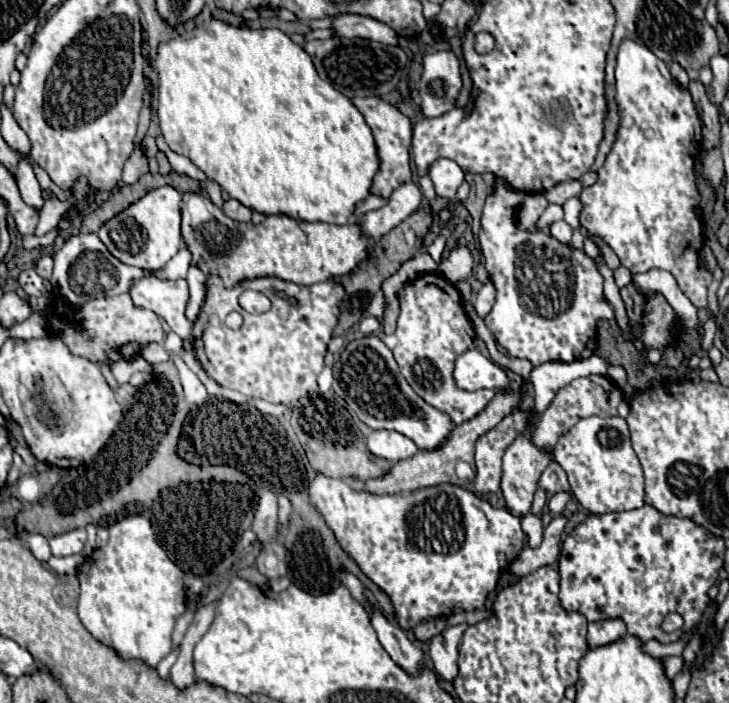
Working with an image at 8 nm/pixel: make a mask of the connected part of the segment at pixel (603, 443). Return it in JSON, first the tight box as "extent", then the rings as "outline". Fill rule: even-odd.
{"extent":[554,417,644,515],"outline":[[[586,417],[564,433],[554,447],[554,459],[568,473],[572,493],[592,515],[628,511],[644,505],[644,475],[630,445],[628,425],[620,417]]]}

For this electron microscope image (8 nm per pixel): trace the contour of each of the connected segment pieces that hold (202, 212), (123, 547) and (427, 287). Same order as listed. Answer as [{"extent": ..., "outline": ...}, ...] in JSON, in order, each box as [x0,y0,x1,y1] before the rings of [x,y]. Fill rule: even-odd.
[{"extent":[182,193,370,287],"outline":[[[184,193],[182,195],[182,241],[192,251],[192,265],[196,265],[204,275],[218,275],[226,287],[234,287],[244,279],[258,277],[278,277],[292,281],[296,285],[314,285],[338,275],[346,275],[360,261],[370,255],[370,239],[360,235],[360,227],[354,225],[330,225],[330,223],[308,223],[292,219],[286,215],[270,215],[260,225],[238,223],[222,213],[208,197],[202,193]]]},{"extent":[78,515,186,667],"outline":[[[142,515],[124,517],[116,525],[110,527],[110,539],[104,547],[96,549],[82,567],[78,569],[80,581],[80,601],[78,615],[84,627],[108,647],[114,647],[116,653],[124,659],[142,659],[150,667],[156,667],[158,661],[172,647],[172,631],[176,619],[186,611],[186,593],[184,593],[184,571],[176,567],[166,555],[166,551],[158,545],[152,525]]]},{"extent":[380,273,498,425],"outline":[[[424,273],[398,289],[398,301],[398,327],[392,335],[380,333],[380,339],[394,353],[404,379],[426,403],[448,413],[456,425],[476,417],[480,411],[484,411],[484,407],[494,399],[498,391],[484,389],[468,393],[458,389],[454,383],[450,367],[454,367],[454,357],[460,353],[462,321],[470,321],[456,285],[448,283],[448,279],[444,279],[440,273]]]}]

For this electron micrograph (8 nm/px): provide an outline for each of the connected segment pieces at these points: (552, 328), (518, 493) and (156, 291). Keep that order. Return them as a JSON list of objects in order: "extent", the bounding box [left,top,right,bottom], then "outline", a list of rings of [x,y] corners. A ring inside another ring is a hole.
[{"extent":[480,177,614,365],"outline":[[[496,177],[496,185],[492,193],[486,197],[484,213],[482,213],[482,231],[480,231],[480,245],[486,257],[486,269],[490,273],[492,283],[498,289],[496,303],[488,317],[484,319],[486,327],[492,331],[494,339],[500,347],[508,351],[510,357],[524,357],[532,365],[540,365],[546,361],[574,361],[590,357],[596,347],[596,323],[600,319],[614,317],[612,305],[604,301],[602,285],[604,277],[598,273],[596,263],[578,249],[556,241],[552,235],[544,231],[522,231],[516,223],[518,205],[524,201],[522,191],[508,187],[504,179]]]},{"extent":[502,435,550,517],"outline":[[[520,435],[508,447],[502,465],[502,495],[508,511],[518,517],[530,511],[540,473],[546,469],[550,459],[548,453],[530,443],[528,435]]]},{"extent":[130,277,190,341],"outline":[[[146,277],[134,281],[130,287],[130,297],[134,305],[152,309],[158,317],[162,317],[172,331],[176,331],[184,341],[190,339],[190,321],[186,319],[188,305],[188,283],[184,279],[178,281],[160,281],[156,277]]]}]

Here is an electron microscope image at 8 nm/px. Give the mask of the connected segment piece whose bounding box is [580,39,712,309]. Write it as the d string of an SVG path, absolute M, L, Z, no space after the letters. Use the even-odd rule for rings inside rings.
M624 39L616 57L616 103L620 115L616 141L612 143L612 151L606 155L604 165L598 169L596 183L584 187L580 193L580 225L610 245L630 273L646 273L652 267L670 271L692 305L702 309L706 307L706 289L712 281L712 273L700 265L698 255L704 247L704 239L702 221L698 217L700 193L696 187L694 161L702 145L702 121L692 95L672 79L666 63L648 47Z

